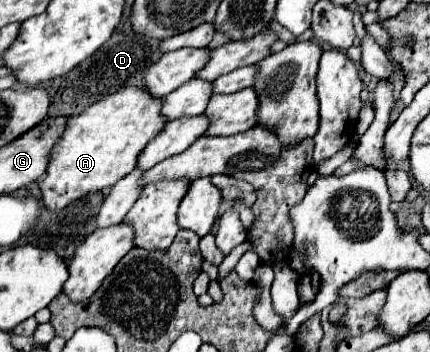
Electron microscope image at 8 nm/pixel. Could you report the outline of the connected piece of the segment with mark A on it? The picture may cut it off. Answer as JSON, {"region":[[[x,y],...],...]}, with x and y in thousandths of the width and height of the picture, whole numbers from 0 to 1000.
{"region":[[[295,247],[277,264],[249,270],[230,281],[230,293],[216,293],[202,304],[188,327],[174,327],[156,344],[156,361],[137,395],[137,406],[114,435],[114,474],[105,491],[105,509],[91,514],[91,537],[100,554],[100,577],[114,599],[142,599],[174,565],[235,543],[244,531],[263,531],[277,509],[286,509],[295,491],[305,491],[319,469],[319,446],[333,429],[333,418],[388,355],[388,338],[374,327],[374,293],[379,281],[351,276],[328,247]]]}

